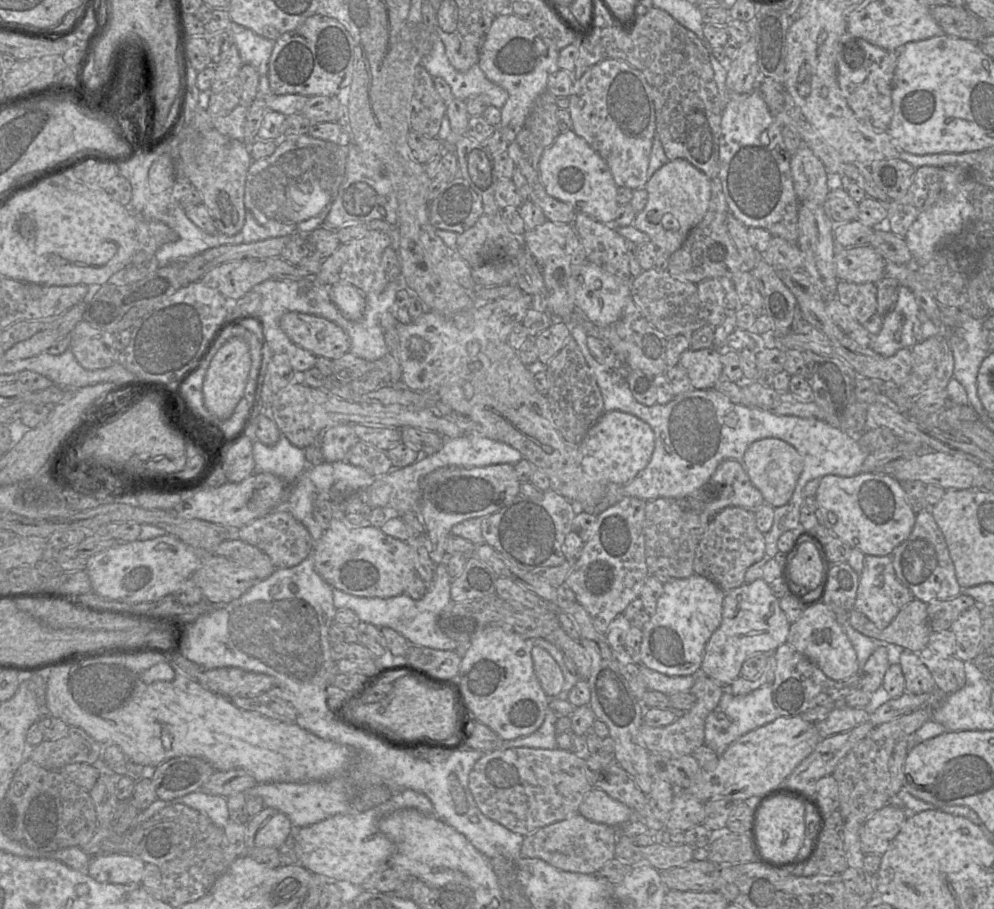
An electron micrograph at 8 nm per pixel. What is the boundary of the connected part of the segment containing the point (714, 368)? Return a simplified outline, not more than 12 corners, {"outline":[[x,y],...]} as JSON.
{"outline":[[688,349],[680,357],[694,389],[713,389],[723,375],[721,352]]}

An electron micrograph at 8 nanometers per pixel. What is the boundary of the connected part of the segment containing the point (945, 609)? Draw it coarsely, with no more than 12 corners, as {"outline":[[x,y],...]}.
{"outline":[[965,594],[927,604],[931,630],[949,630],[975,600]]}

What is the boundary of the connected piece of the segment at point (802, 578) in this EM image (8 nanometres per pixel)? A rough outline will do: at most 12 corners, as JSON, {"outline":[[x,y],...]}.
{"outline":[[812,542],[787,554],[784,573],[808,592],[822,589],[825,561]]}

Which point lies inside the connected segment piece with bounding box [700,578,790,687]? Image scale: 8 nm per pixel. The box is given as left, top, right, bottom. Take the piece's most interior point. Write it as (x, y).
(752, 622)

